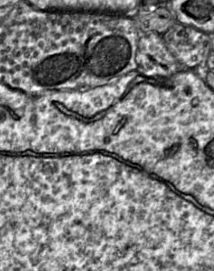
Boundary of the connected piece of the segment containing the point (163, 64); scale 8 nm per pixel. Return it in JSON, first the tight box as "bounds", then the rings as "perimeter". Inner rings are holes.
{"bounds":[138,32,184,78],"perimeter":[[[155,32],[139,34],[138,72],[151,78],[169,78],[184,69]]]}

